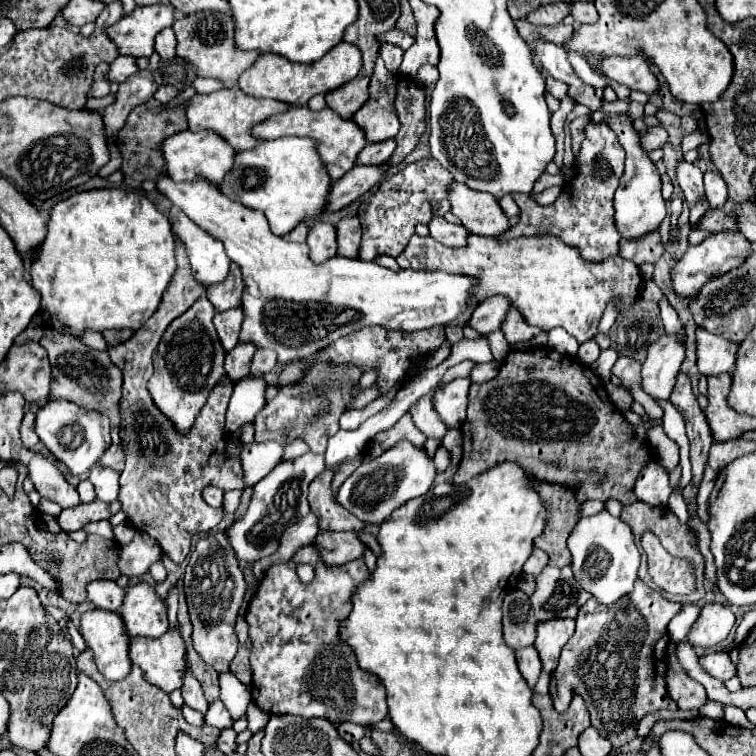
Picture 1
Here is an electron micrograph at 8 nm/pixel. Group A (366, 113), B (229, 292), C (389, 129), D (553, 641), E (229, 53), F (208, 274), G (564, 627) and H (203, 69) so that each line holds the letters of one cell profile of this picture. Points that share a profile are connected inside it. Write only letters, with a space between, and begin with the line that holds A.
A C
B
D G
E H
F

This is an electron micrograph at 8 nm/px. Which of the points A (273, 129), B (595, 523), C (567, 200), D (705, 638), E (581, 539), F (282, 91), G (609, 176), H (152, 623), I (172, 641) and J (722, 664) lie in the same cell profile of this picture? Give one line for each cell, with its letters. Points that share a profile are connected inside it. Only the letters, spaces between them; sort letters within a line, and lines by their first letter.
A
B E
C G
D
F
H
I
J

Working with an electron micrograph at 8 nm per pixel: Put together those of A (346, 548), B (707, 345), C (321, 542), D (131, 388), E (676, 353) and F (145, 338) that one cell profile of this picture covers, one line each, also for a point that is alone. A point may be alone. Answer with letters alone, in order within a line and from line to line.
A C
B
D F
E

